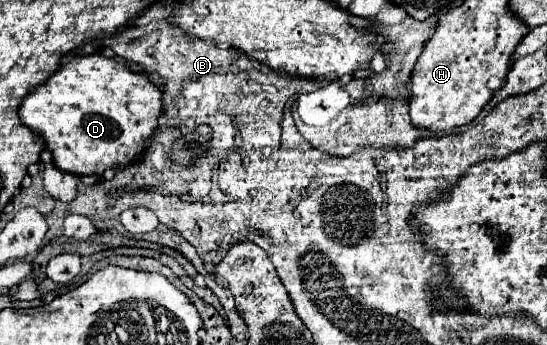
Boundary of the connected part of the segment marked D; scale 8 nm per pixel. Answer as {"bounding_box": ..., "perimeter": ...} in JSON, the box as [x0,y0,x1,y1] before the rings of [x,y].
{"bounding_box":[18,55,162,175],"perimeter":[[[76,55],[66,65],[62,65],[46,83],[38,85],[32,93],[26,95],[18,111],[20,121],[42,135],[46,147],[54,157],[54,165],[60,171],[72,175],[90,175],[104,173],[110,167],[130,163],[142,149],[146,139],[152,137],[158,127],[158,117],[162,115],[162,93],[156,85],[150,83],[146,73],[130,71],[126,63],[104,57],[104,55]]]}

